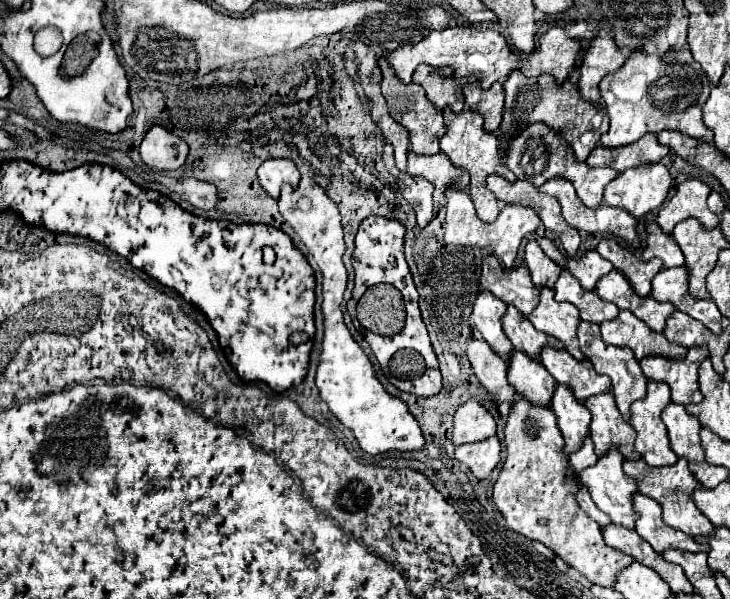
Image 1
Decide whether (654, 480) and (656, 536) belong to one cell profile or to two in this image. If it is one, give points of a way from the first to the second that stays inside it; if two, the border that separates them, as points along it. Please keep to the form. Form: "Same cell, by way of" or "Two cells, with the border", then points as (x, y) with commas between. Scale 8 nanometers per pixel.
Two cells, with the border (638, 493), (652, 498), (661, 506), (662, 521), (665, 524), (675, 528), (675, 530), (684, 532), (687, 536), (699, 538)

